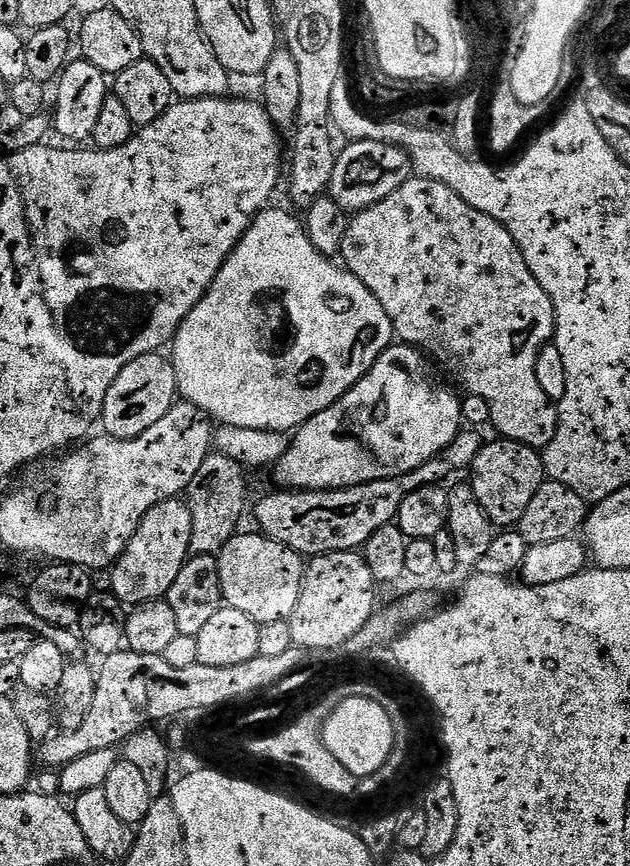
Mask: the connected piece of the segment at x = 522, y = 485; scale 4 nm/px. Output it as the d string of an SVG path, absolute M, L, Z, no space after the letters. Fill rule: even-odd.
M495 439L481 447L470 465L472 499L492 522L504 520L507 516L515 517L532 496L542 476L541 453L537 449L516 440Z

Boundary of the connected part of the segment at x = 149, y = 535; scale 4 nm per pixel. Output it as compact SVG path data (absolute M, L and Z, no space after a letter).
M176 498L154 505L140 519L135 534L114 565L110 587L112 596L117 601L125 600L131 606L143 606L164 598L190 556L191 542L192 520L187 505Z

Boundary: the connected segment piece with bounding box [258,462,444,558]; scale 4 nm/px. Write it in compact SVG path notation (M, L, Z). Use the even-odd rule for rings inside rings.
M428 462L425 468L420 468L417 472L412 472L409 476L404 476L400 480L400 488L392 484L389 488L376 489L375 483L355 484L353 488L329 488L327 490L276 490L276 500L264 500L260 506L260 518L264 520L264 527L259 530L262 532L268 528L264 534L271 539L276 539L280 543L293 548L304 558L320 556L326 552L334 552L340 549L363 549L364 543L380 527L387 525L396 515L397 497L401 493L412 491L414 488L420 488L424 484L436 484L439 476L443 474L444 468L438 462Z

